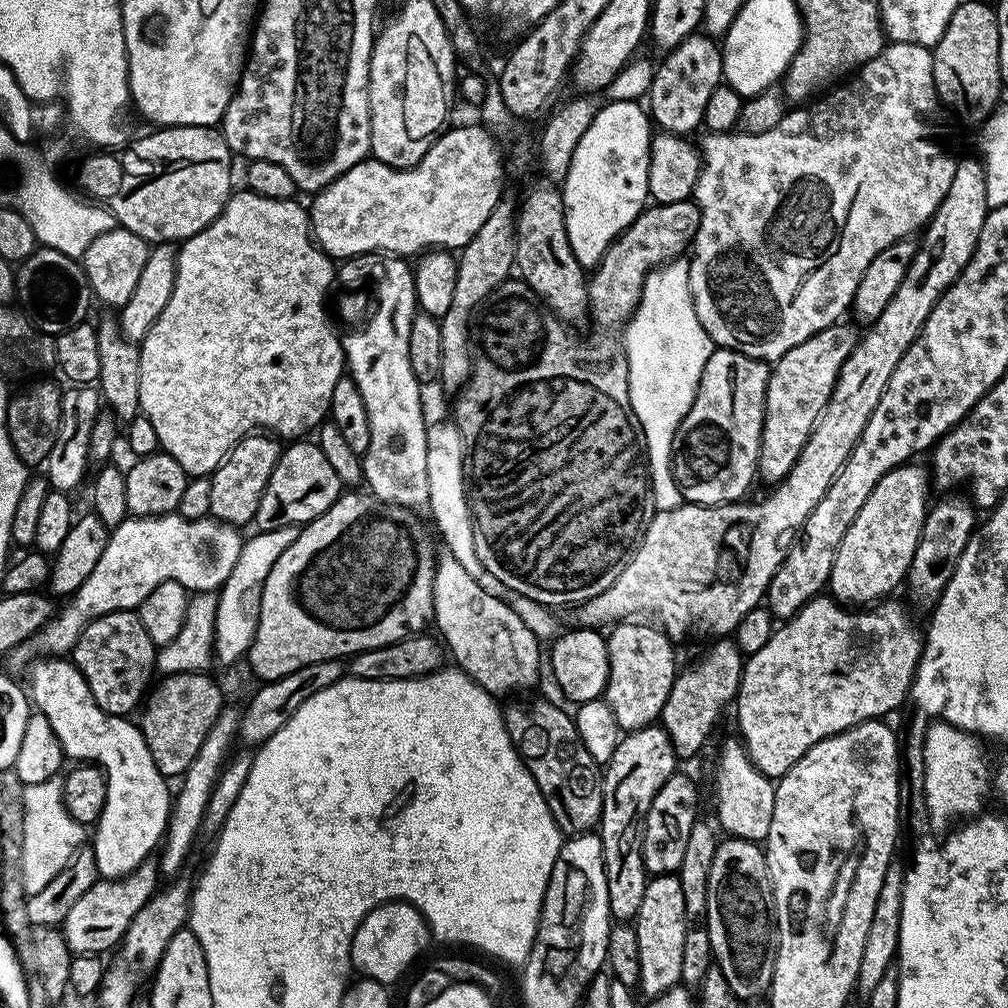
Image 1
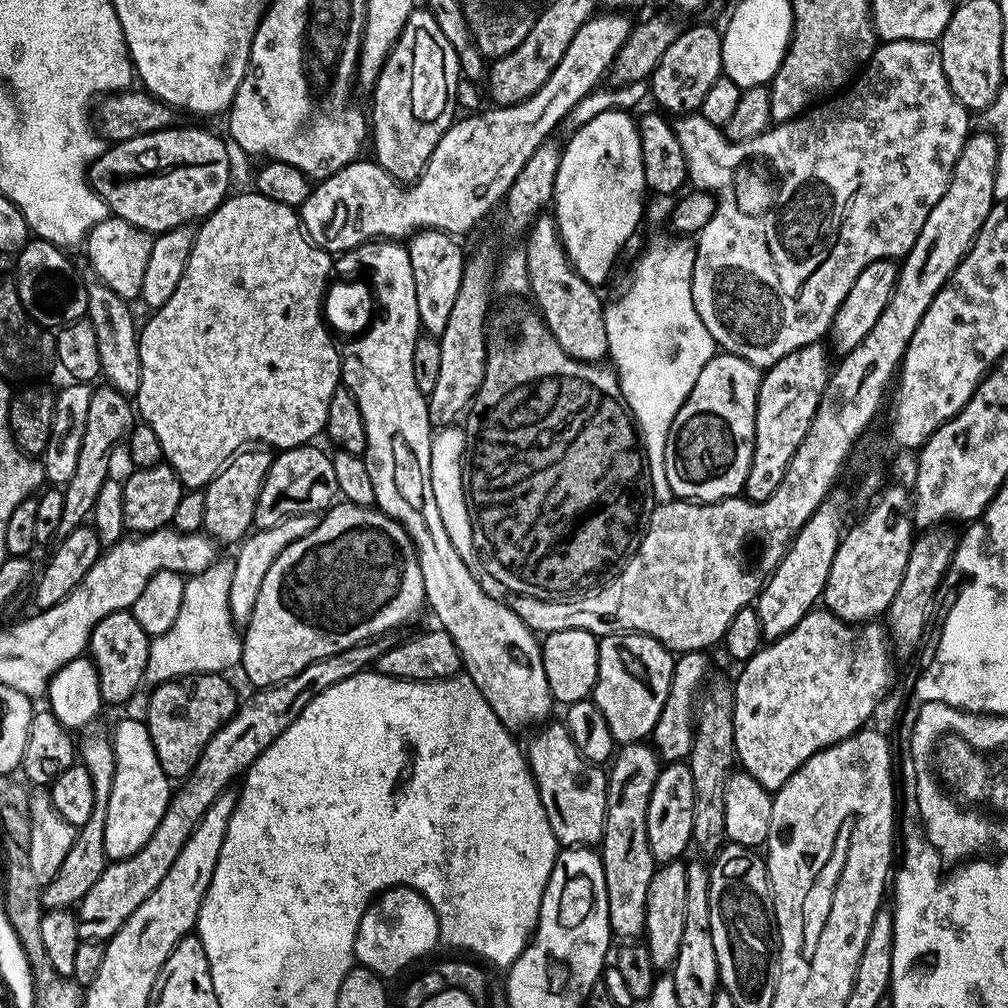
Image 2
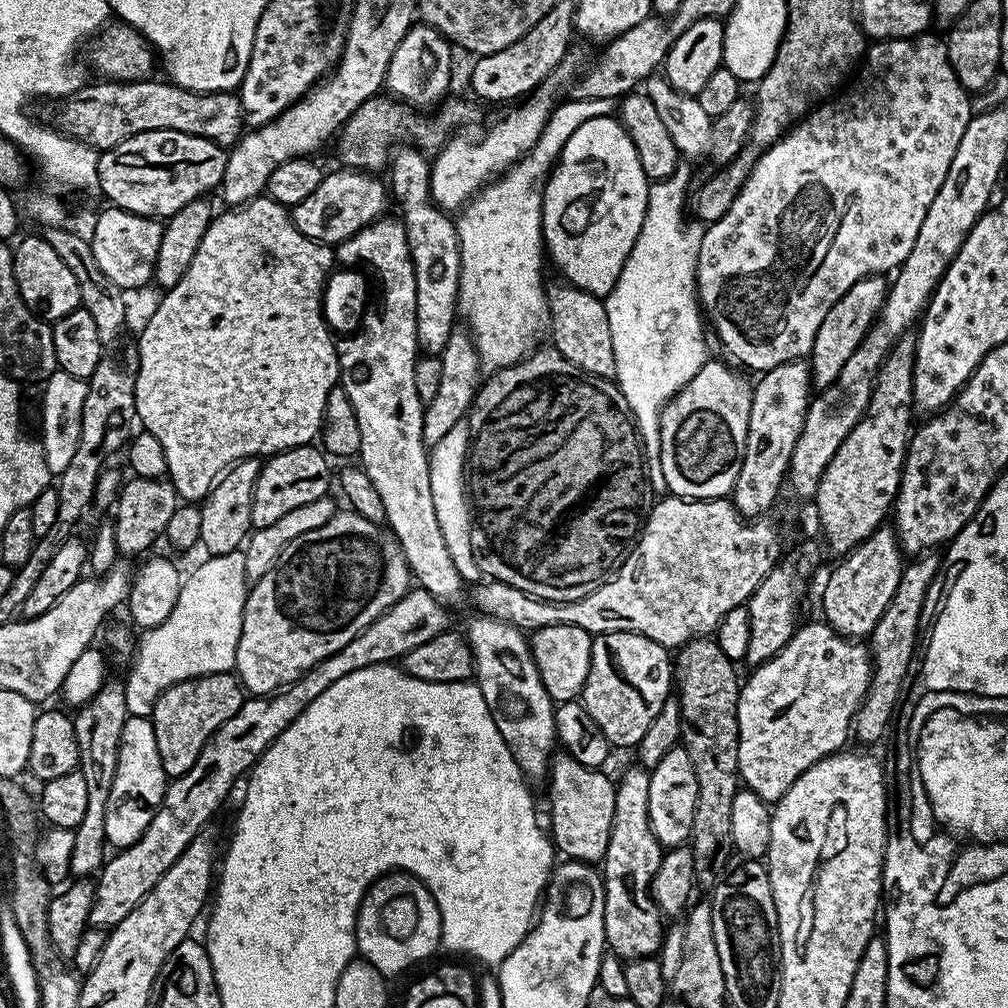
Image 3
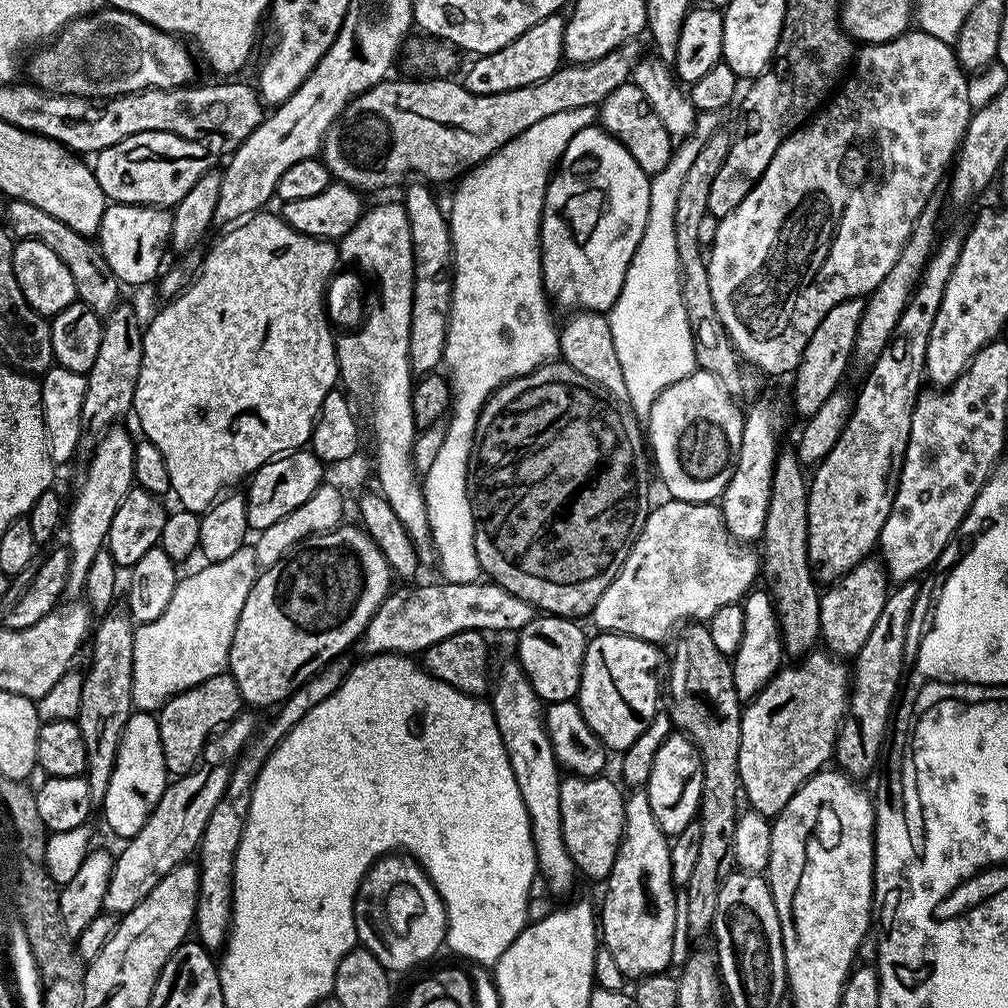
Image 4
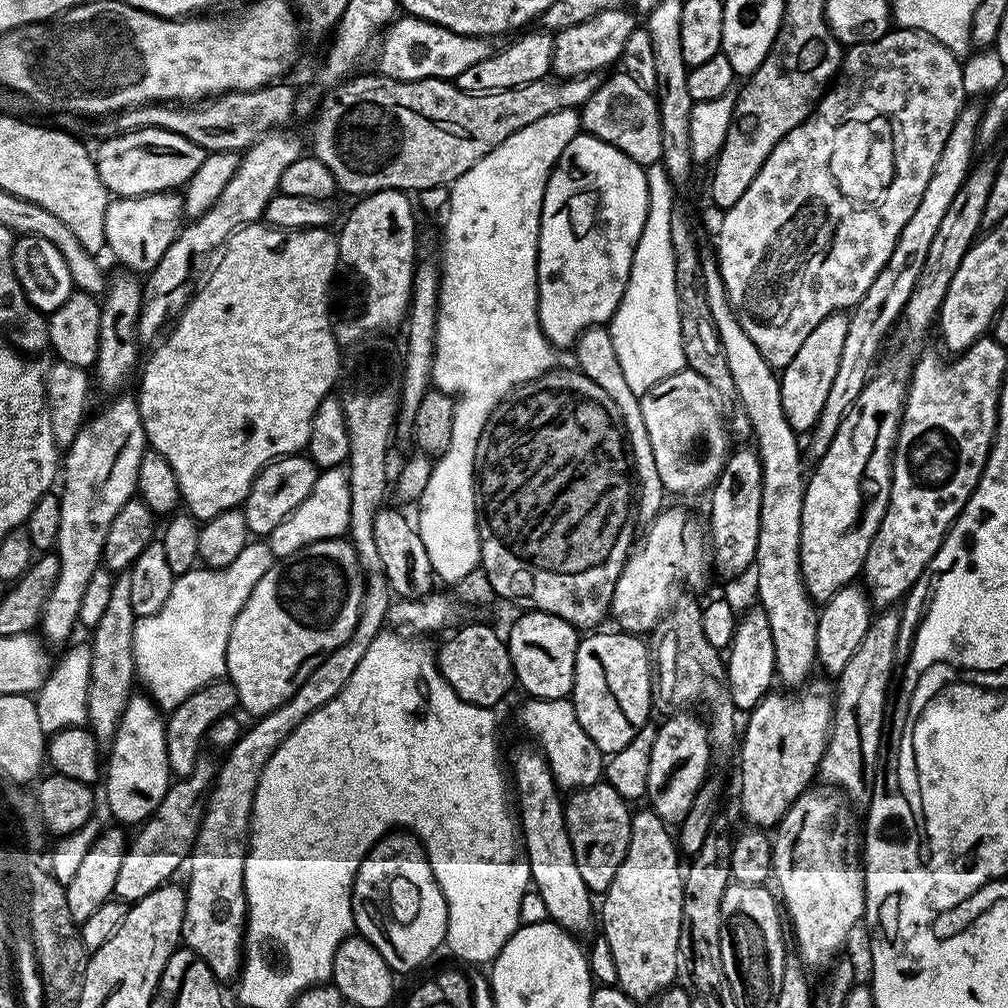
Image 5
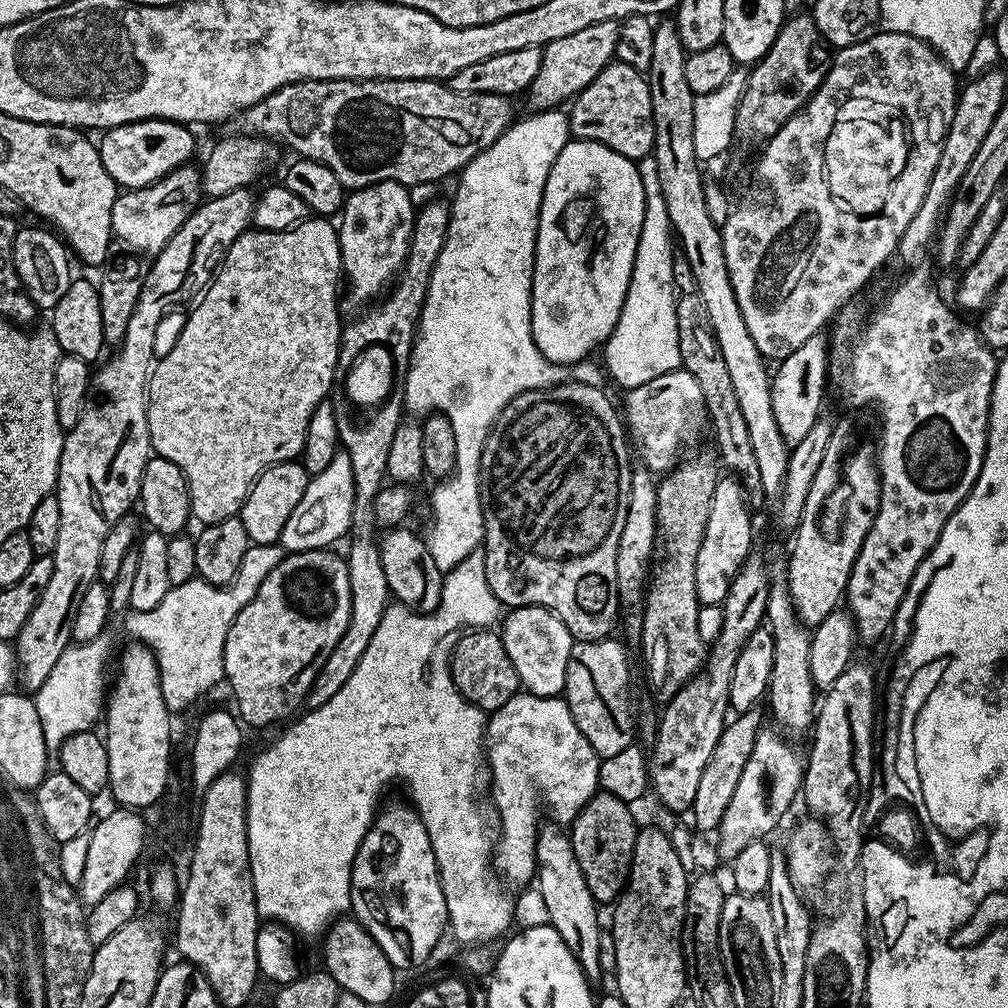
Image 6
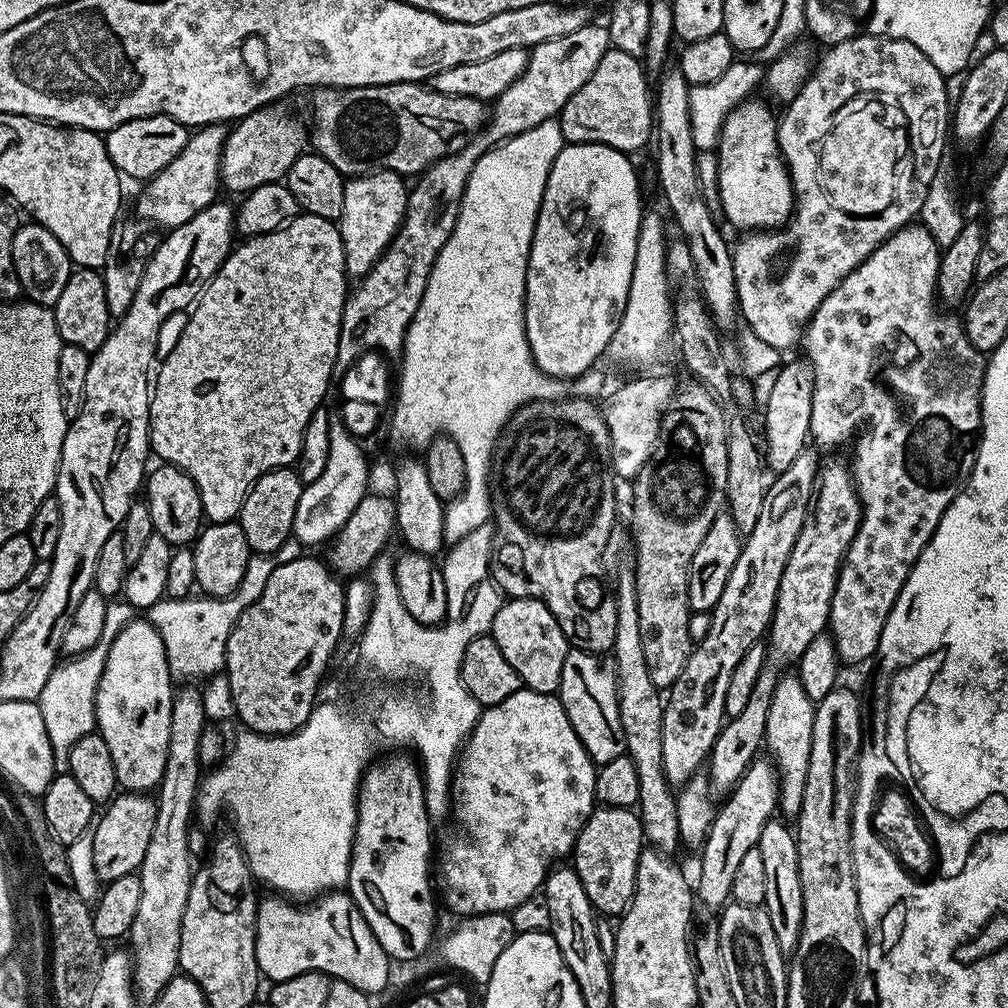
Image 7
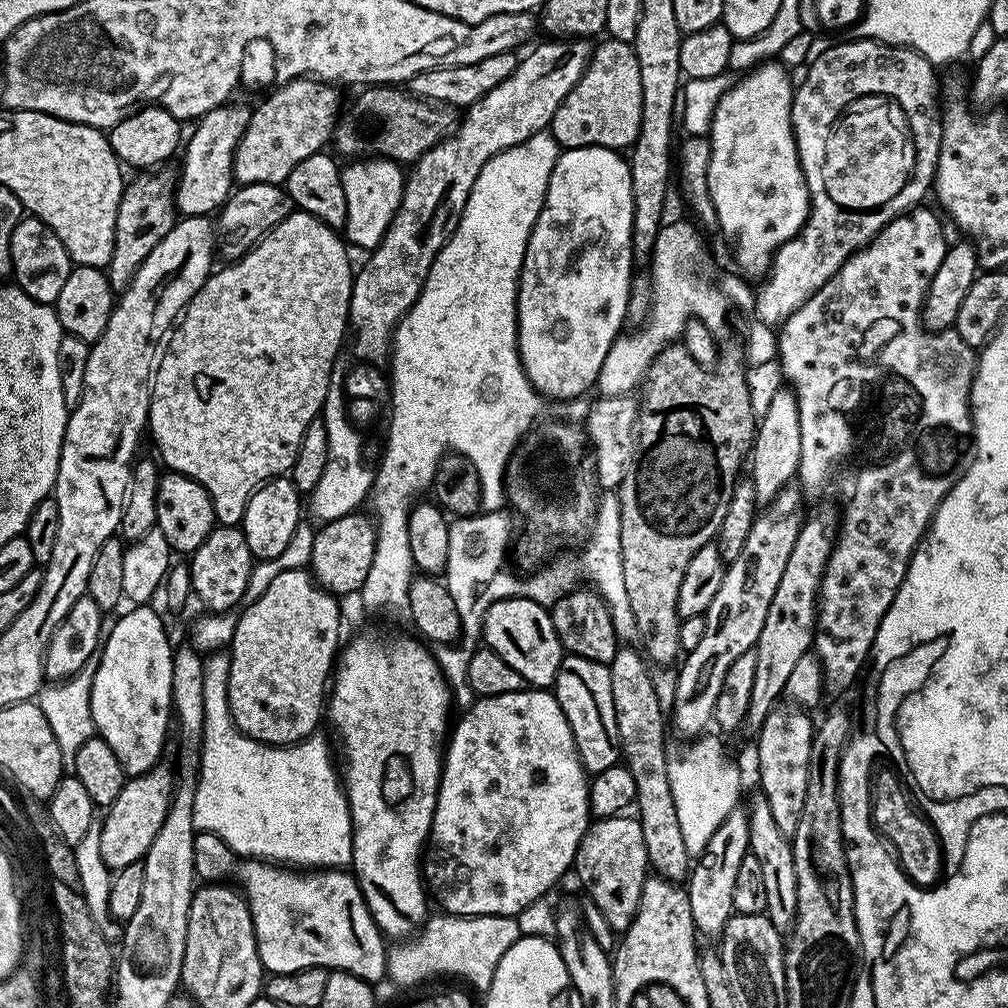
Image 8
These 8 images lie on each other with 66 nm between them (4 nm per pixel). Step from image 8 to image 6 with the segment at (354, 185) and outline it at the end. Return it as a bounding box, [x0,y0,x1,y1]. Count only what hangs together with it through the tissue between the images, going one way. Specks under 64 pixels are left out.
[338,180,417,313]

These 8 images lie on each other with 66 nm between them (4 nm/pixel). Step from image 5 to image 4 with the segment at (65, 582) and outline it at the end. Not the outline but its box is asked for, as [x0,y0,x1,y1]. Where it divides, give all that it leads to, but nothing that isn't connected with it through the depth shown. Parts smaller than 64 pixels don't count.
[66,426,136,598]

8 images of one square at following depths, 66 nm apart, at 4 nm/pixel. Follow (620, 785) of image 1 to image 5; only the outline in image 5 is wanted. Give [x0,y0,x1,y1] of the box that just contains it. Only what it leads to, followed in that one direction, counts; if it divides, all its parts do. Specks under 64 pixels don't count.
[598,806,684,1002]

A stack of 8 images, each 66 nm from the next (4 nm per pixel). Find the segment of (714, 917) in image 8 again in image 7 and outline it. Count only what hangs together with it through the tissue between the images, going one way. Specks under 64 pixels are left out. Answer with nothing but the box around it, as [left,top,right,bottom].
[694,758,780,910]

